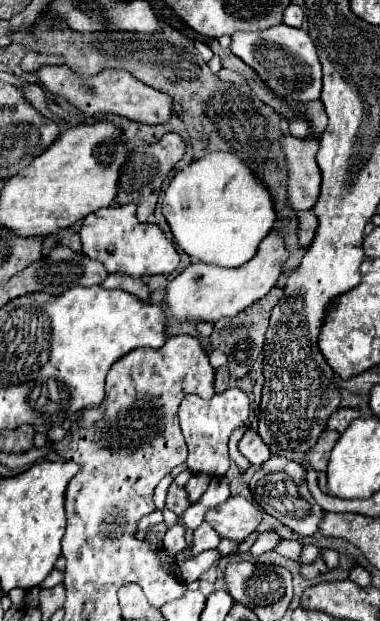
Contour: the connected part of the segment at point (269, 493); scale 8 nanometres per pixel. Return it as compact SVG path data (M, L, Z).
M270 457L252 477L250 481L250 491L256 499L256 503L276 517L280 523L290 527L298 535L314 535L318 531L318 525L324 517L322 507L314 501L314 497L308 491L306 485L306 469L300 463L288 461L284 457Z

